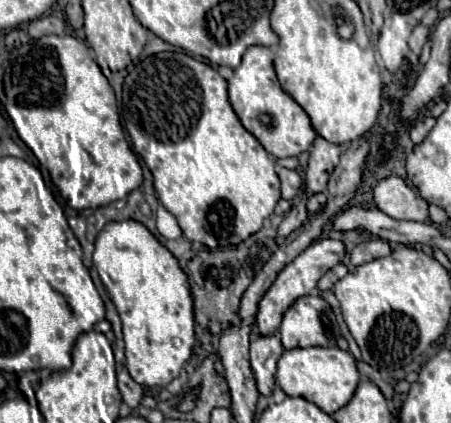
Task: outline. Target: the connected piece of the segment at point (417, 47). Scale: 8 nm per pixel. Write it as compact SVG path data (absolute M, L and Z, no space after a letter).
M420 23L420 25L418 25L418 27L412 31L408 45L410 45L410 49L412 49L416 55L420 55L422 45L426 43L428 35L430 35L430 27L428 27L428 25L424 25L424 23Z

